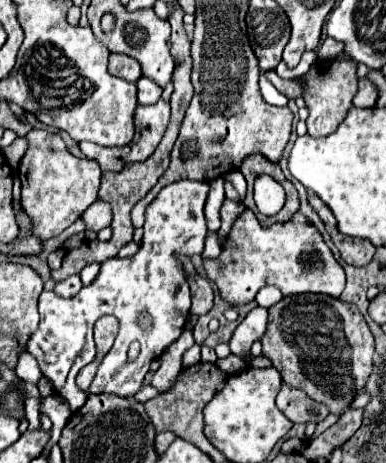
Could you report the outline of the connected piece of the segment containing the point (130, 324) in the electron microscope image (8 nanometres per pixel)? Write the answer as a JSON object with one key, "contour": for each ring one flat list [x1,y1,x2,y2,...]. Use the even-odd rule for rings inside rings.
{"contour":[[174,182,160,190,156,200,146,210,144,238,140,250,128,258,110,258,100,264,100,272,90,286,84,286,74,298,60,298,54,291,43,290,38,301,40,324,30,336,26,350,36,358,42,374,52,380,54,390,70,404,72,412,84,406,90,394,112,392,118,396,134,396,140,390,142,380,150,368,150,362,158,358,184,330,186,316,190,312,190,288,186,284,185,271,180,256,191,258,201,255,206,238,206,218,202,204,206,202,208,184,206,182],[148,312,152,316,152,326,148,330,138,326,138,316],[114,314,118,318,120,330,114,346,102,358,94,382,84,392,76,386,78,372,96,358,96,348,92,340,94,322,104,316],[140,342,140,354,136,360,128,362,128,346]]}

